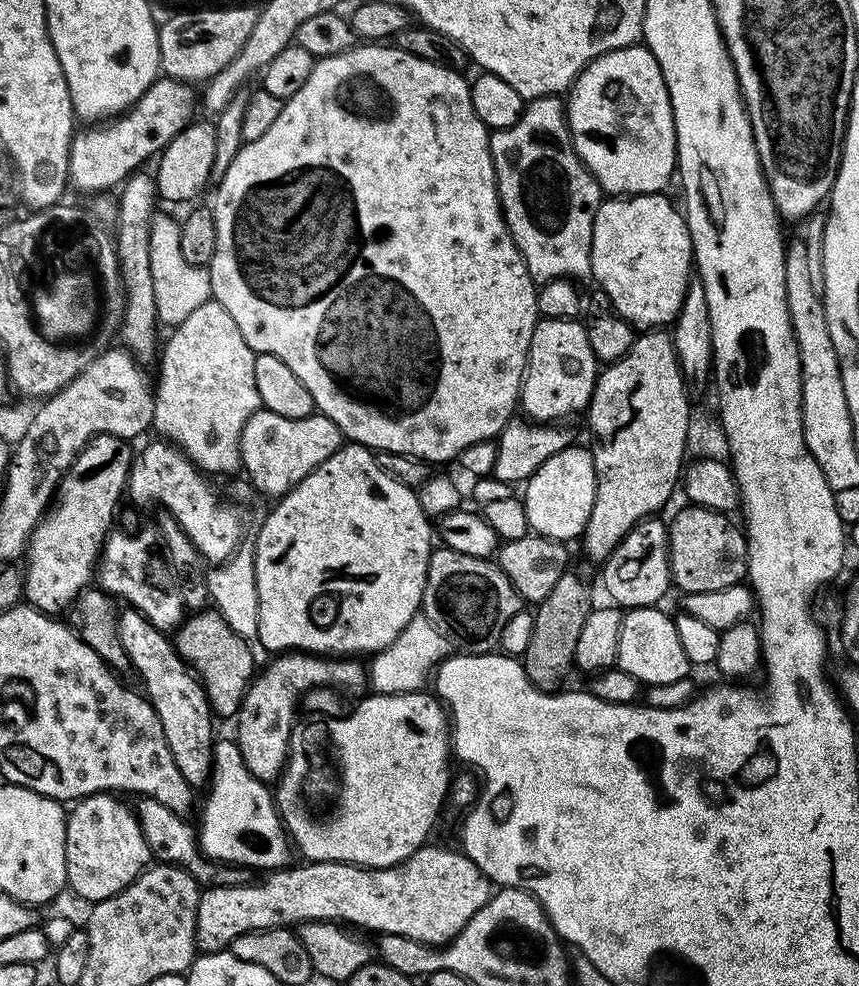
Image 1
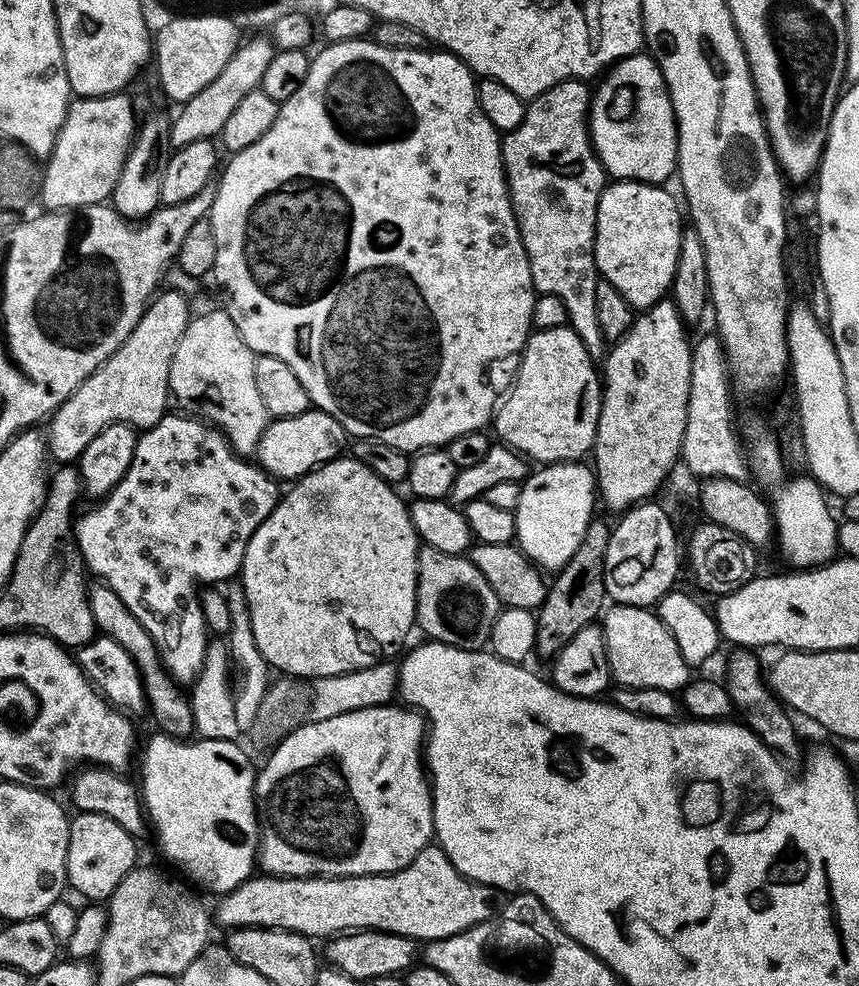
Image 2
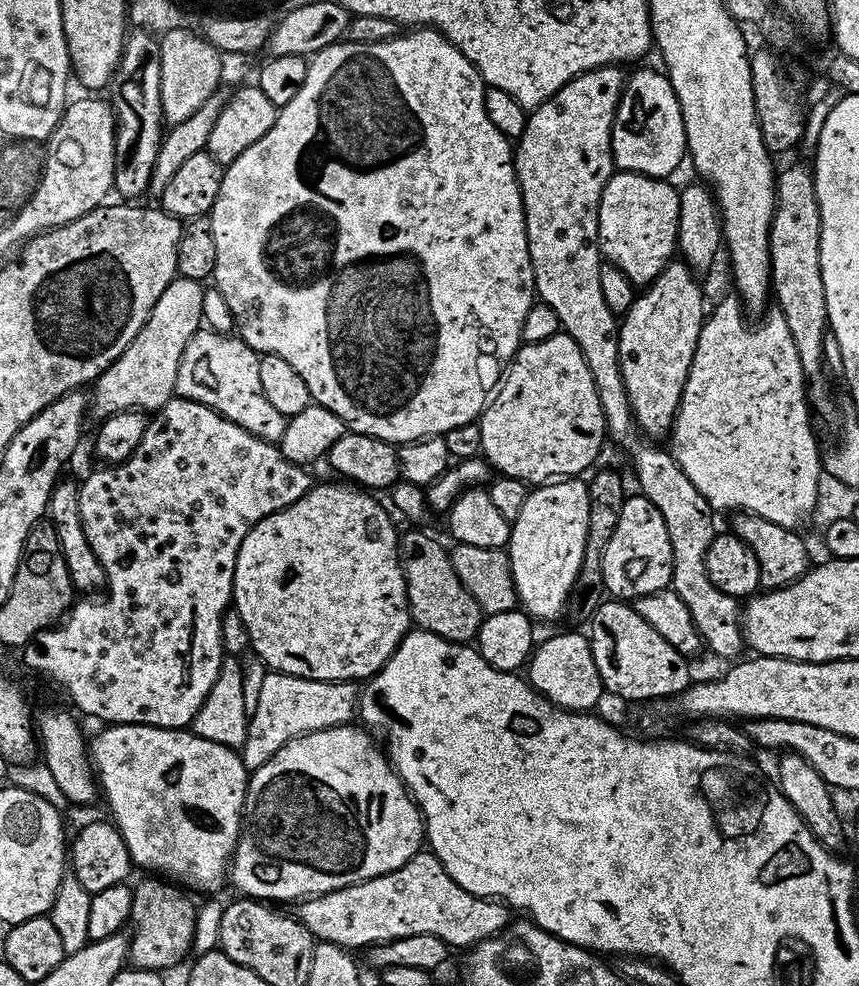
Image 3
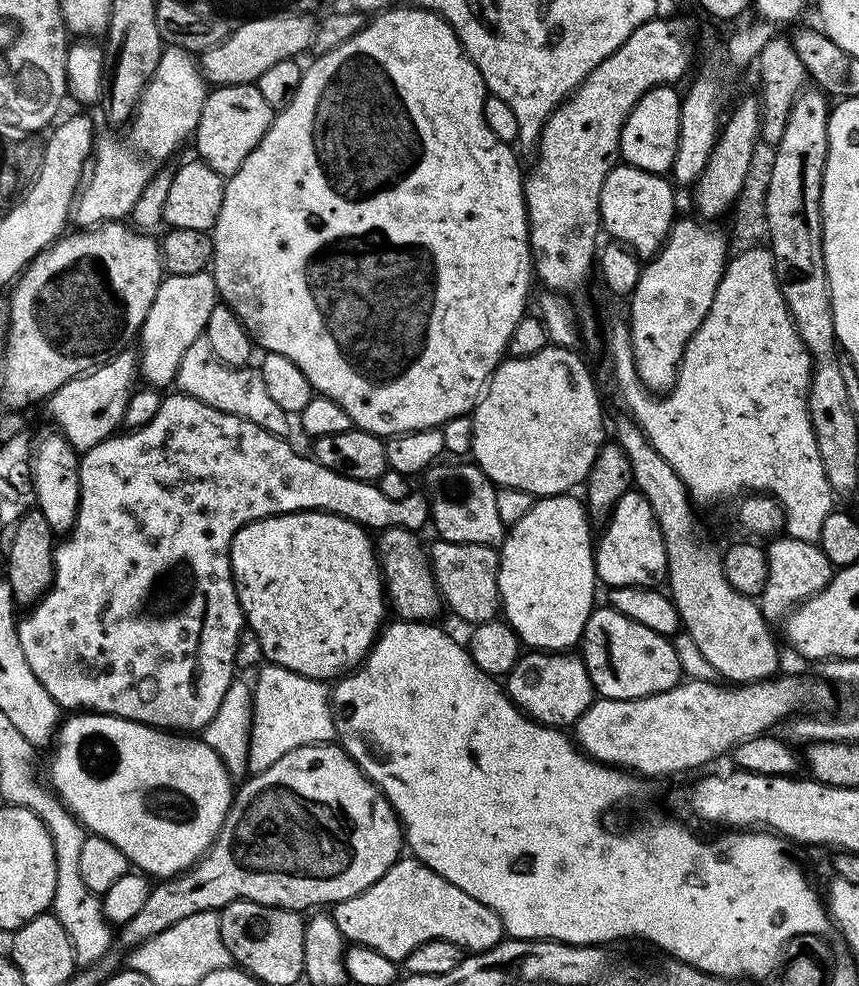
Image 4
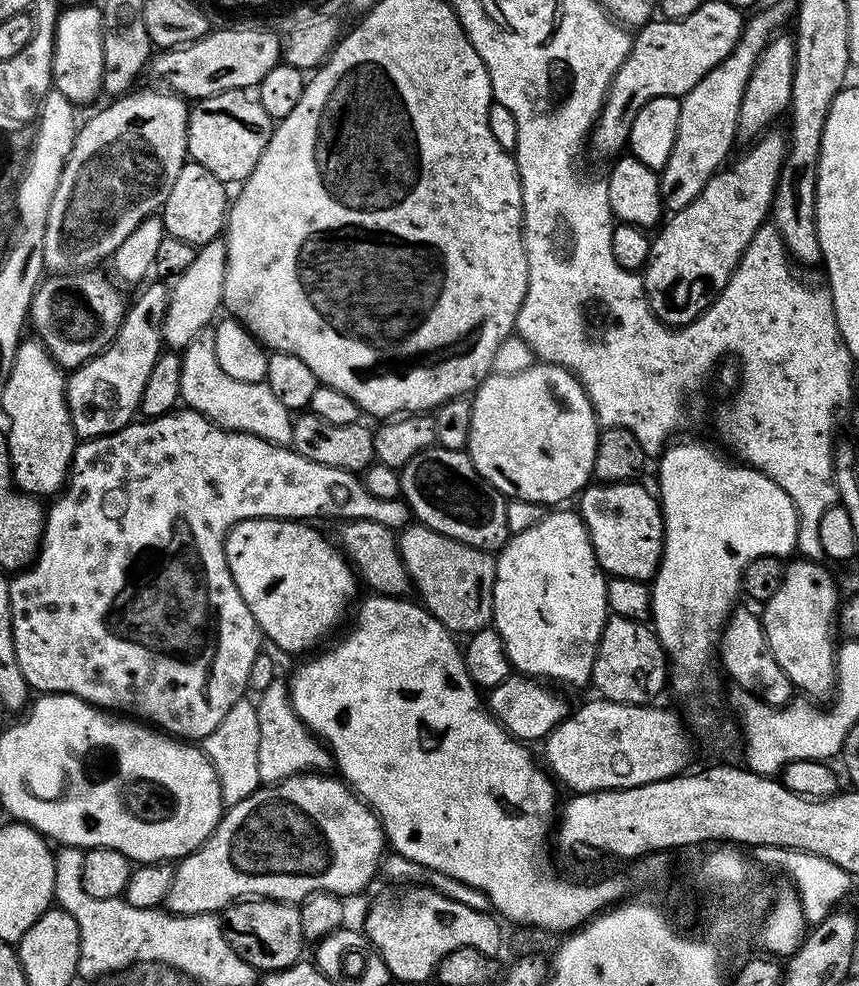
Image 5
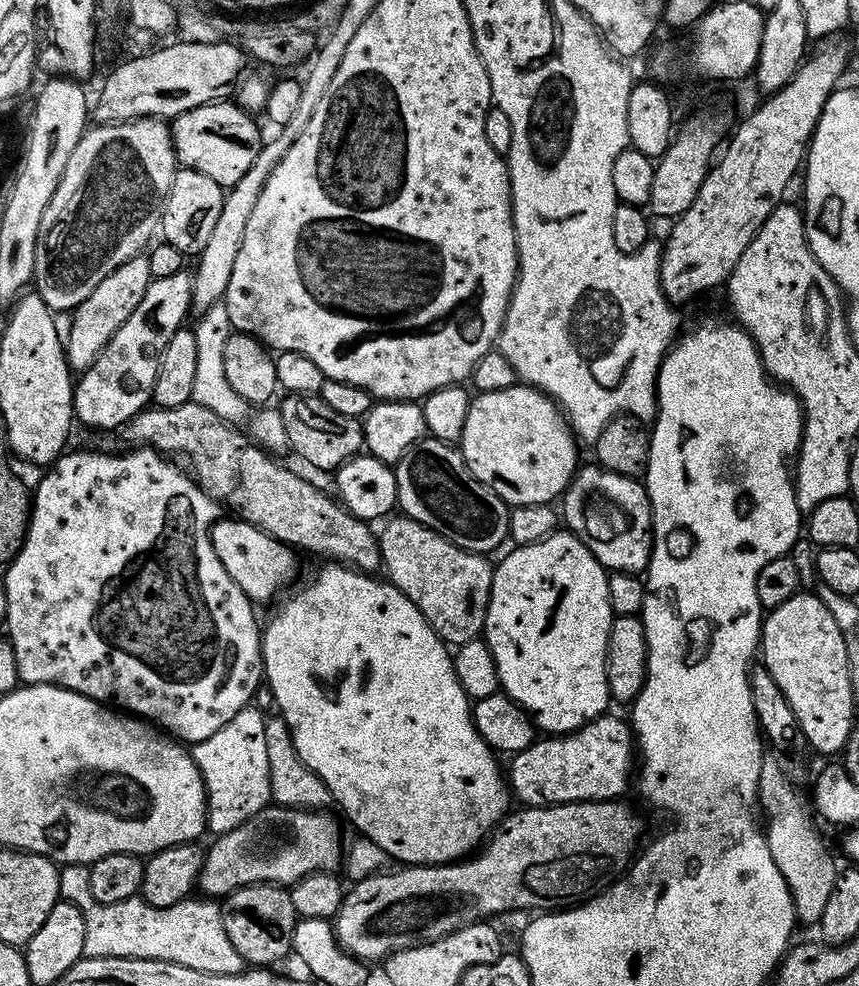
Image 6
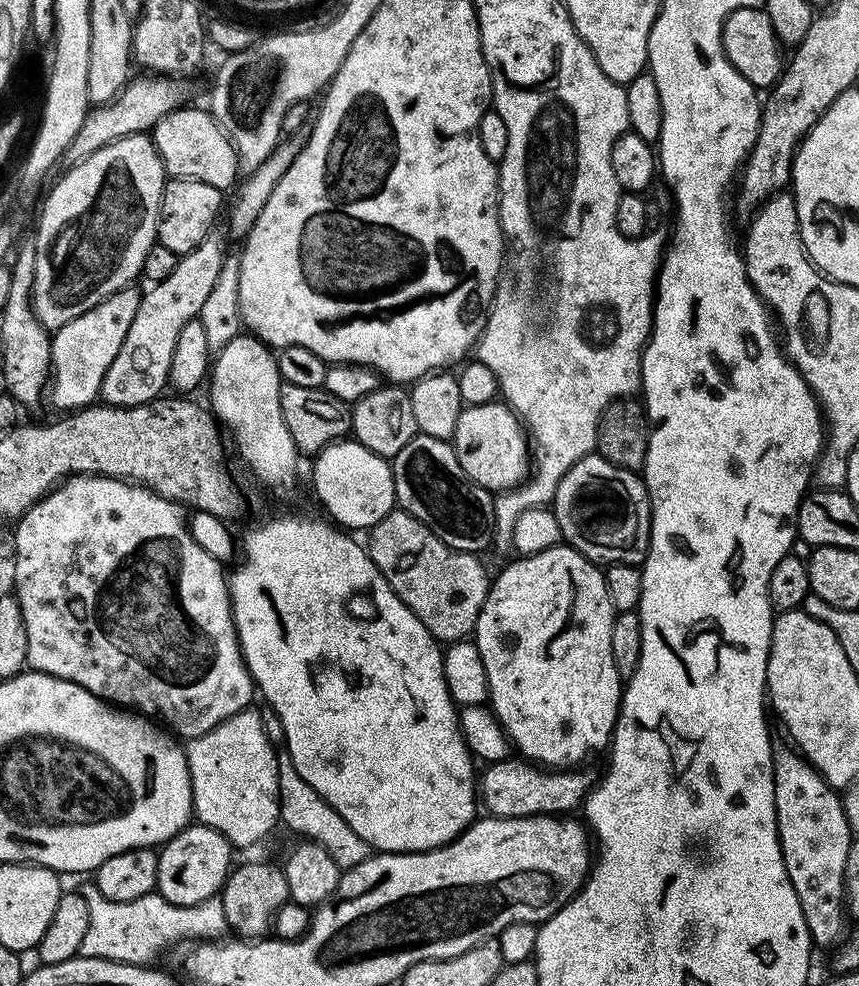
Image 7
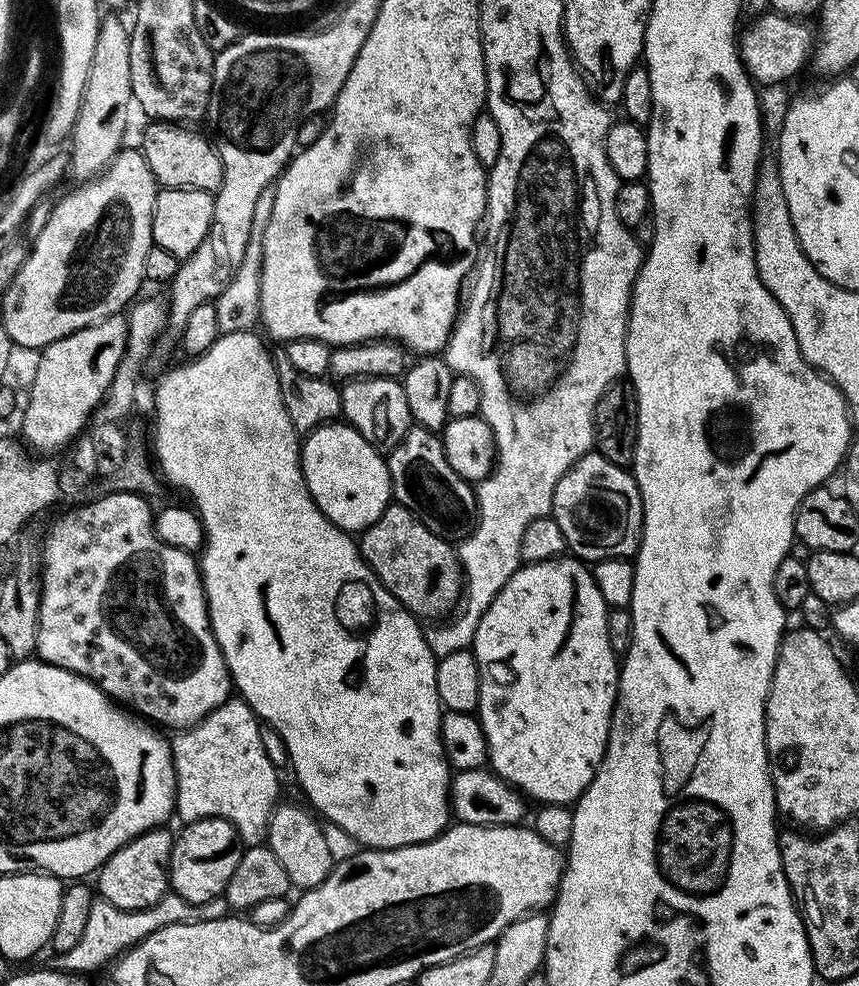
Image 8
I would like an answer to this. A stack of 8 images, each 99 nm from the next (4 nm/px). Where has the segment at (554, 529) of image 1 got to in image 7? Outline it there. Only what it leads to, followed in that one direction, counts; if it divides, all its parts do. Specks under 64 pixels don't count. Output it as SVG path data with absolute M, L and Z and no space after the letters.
M561 543L556 548L542 550L542 554L530 554L516 558L500 573L495 573L491 581L488 597L478 614L478 622L474 633L474 642L482 654L482 666L486 666L486 682L488 683L488 700L496 720L504 727L511 747L516 748L523 759L537 765L547 766L552 770L568 770L580 766L591 752L607 749L616 730L616 716L620 712L622 695L622 677L618 666L614 666L614 650L610 650L610 630L614 619L614 609L604 581L604 573L593 561L584 557L581 552Z

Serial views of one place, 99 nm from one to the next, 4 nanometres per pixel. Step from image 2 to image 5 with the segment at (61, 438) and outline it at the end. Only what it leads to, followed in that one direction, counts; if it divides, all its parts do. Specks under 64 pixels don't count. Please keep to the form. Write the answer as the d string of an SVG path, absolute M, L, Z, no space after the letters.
M217 238L199 245L194 262L190 262L189 268L171 281L162 333L163 343L169 349L183 350L199 332L205 331L213 323L212 315L222 308L225 274L226 246L223 239Z

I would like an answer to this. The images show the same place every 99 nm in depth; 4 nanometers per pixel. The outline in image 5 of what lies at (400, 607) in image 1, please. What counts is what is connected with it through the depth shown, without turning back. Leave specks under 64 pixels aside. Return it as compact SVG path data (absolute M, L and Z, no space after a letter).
M244 520L231 528L224 540L228 572L234 578L234 586L238 586L238 594L242 594L242 602L250 606L263 639L284 652L311 653L319 649L325 643L323 640L343 622L344 611L351 609L357 599L358 576L347 556L335 547L332 549L323 534L312 527L316 526L298 520Z

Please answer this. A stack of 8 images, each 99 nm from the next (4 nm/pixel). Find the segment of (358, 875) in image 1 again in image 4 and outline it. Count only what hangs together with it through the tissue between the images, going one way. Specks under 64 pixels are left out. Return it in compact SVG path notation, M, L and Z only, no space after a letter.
M415 858L397 860L378 882L354 898L338 901L330 914L345 941L378 950L378 954L397 962L431 940L449 940L473 953L490 950L506 936L504 924L490 906L482 906L478 898L470 898L466 890L458 890L454 882Z

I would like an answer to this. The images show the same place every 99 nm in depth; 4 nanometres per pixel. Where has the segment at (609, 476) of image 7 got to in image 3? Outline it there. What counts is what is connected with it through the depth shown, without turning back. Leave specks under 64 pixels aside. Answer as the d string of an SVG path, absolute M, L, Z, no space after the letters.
M639 494L629 495L618 517L618 526L602 554L602 578L607 595L624 602L634 602L640 596L654 594L672 582L672 551L666 522L658 514L658 506Z

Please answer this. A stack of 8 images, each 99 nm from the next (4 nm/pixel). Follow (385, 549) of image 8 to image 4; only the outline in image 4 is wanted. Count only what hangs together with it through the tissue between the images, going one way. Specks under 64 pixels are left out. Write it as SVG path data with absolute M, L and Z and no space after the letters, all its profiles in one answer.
M439 538L433 541L430 544L432 573L447 611L449 608L454 615L469 620L472 626L497 619L501 611L498 590L499 551L485 544L463 544Z

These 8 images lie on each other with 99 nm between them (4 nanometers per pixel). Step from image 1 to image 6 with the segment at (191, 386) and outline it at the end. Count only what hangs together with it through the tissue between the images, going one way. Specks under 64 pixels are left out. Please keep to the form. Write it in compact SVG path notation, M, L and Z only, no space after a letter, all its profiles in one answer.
M221 302L212 304L203 309L194 323L194 350L196 361L194 362L194 378L192 379L191 403L198 406L206 406L206 410L214 410L220 420L227 420L233 426L243 425L243 420L248 420L246 432L259 447L269 453L289 451L288 439L286 438L286 426L280 417L280 409L276 406L260 406L257 412L252 412L253 405L226 378L224 358L226 355L226 342L234 335L234 329L230 322L230 314L226 314L226 306Z

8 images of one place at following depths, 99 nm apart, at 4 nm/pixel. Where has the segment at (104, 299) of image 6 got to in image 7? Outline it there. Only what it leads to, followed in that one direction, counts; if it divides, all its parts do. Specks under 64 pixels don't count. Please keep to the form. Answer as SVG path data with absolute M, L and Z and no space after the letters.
M129 286L115 292L110 298L98 302L98 306L86 310L86 314L78 314L74 322L66 322L66 326L51 333L50 400L52 396L54 407L79 410L89 407L99 397L102 378L106 378L110 362L114 362L118 350L122 350L122 342L126 342L126 330L130 330L130 322L134 322L134 314L138 314L141 293L134 289Z

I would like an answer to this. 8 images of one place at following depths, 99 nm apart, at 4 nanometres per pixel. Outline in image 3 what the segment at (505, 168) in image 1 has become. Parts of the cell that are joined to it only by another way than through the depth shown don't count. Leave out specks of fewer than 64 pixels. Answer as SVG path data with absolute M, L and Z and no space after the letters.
M605 66L602 68L592 68L588 72L584 72L580 76L576 76L570 82L566 82L566 86L562 86L553 96L546 98L546 102L542 102L538 107L531 109L528 112L528 121L526 122L526 130L522 130L519 140L514 144L514 163L516 166L516 177L518 178L518 186L522 194L522 206L524 207L524 217L526 218L526 234L528 235L528 249L530 250L530 262L534 270L534 282L536 283L536 296L539 303L548 304L550 310L554 310L554 314L558 314L558 322L564 333L570 338L574 338L574 342L578 342L578 350L582 350L582 358L586 358L586 366L590 366L590 378L594 378L594 386L598 390L598 402L602 406L602 414L604 415L604 427L607 435L616 439L616 444L622 451L628 455L628 460L632 463L632 472L636 475L636 484L639 495L645 496L650 502L654 502L654 506L658 506L658 514L662 514L662 522L666 522L666 534L670 534L670 550L672 551L672 582L670 587L678 594L678 598L682 598L682 602L686 602L686 606L690 609L690 616L694 618L694 624L698 626L698 632L705 649L709 648L716 656L721 656L722 659L731 661L733 658L739 657L740 651L745 651L746 641L744 639L744 629L742 627L742 604L737 597L726 594L722 590L718 590L718 586L714 586L714 582L710 582L710 574L706 570L706 554L710 550L710 542L718 535L718 528L712 521L714 510L706 502L706 498L702 498L702 494L698 494L698 490L694 486L694 482L690 482L690 478L686 478L686 474L682 470L682 466L678 466L678 462L672 456L671 451L667 447L655 448L651 439L645 438L638 431L636 422L632 418L632 407L628 401L626 394L626 386L622 382L622 370L620 369L620 359L618 358L618 338L620 337L620 329L618 327L618 318L610 310L610 306L606 306L606 302L602 298L602 286L598 283L598 270L602 263L600 255L600 246L598 243L598 210L600 209L600 195L606 186L606 182L612 177L614 171L614 161L612 158L612 123L616 117L616 107L620 101L620 92L624 89L626 72L623 72L623 67L620 66Z

